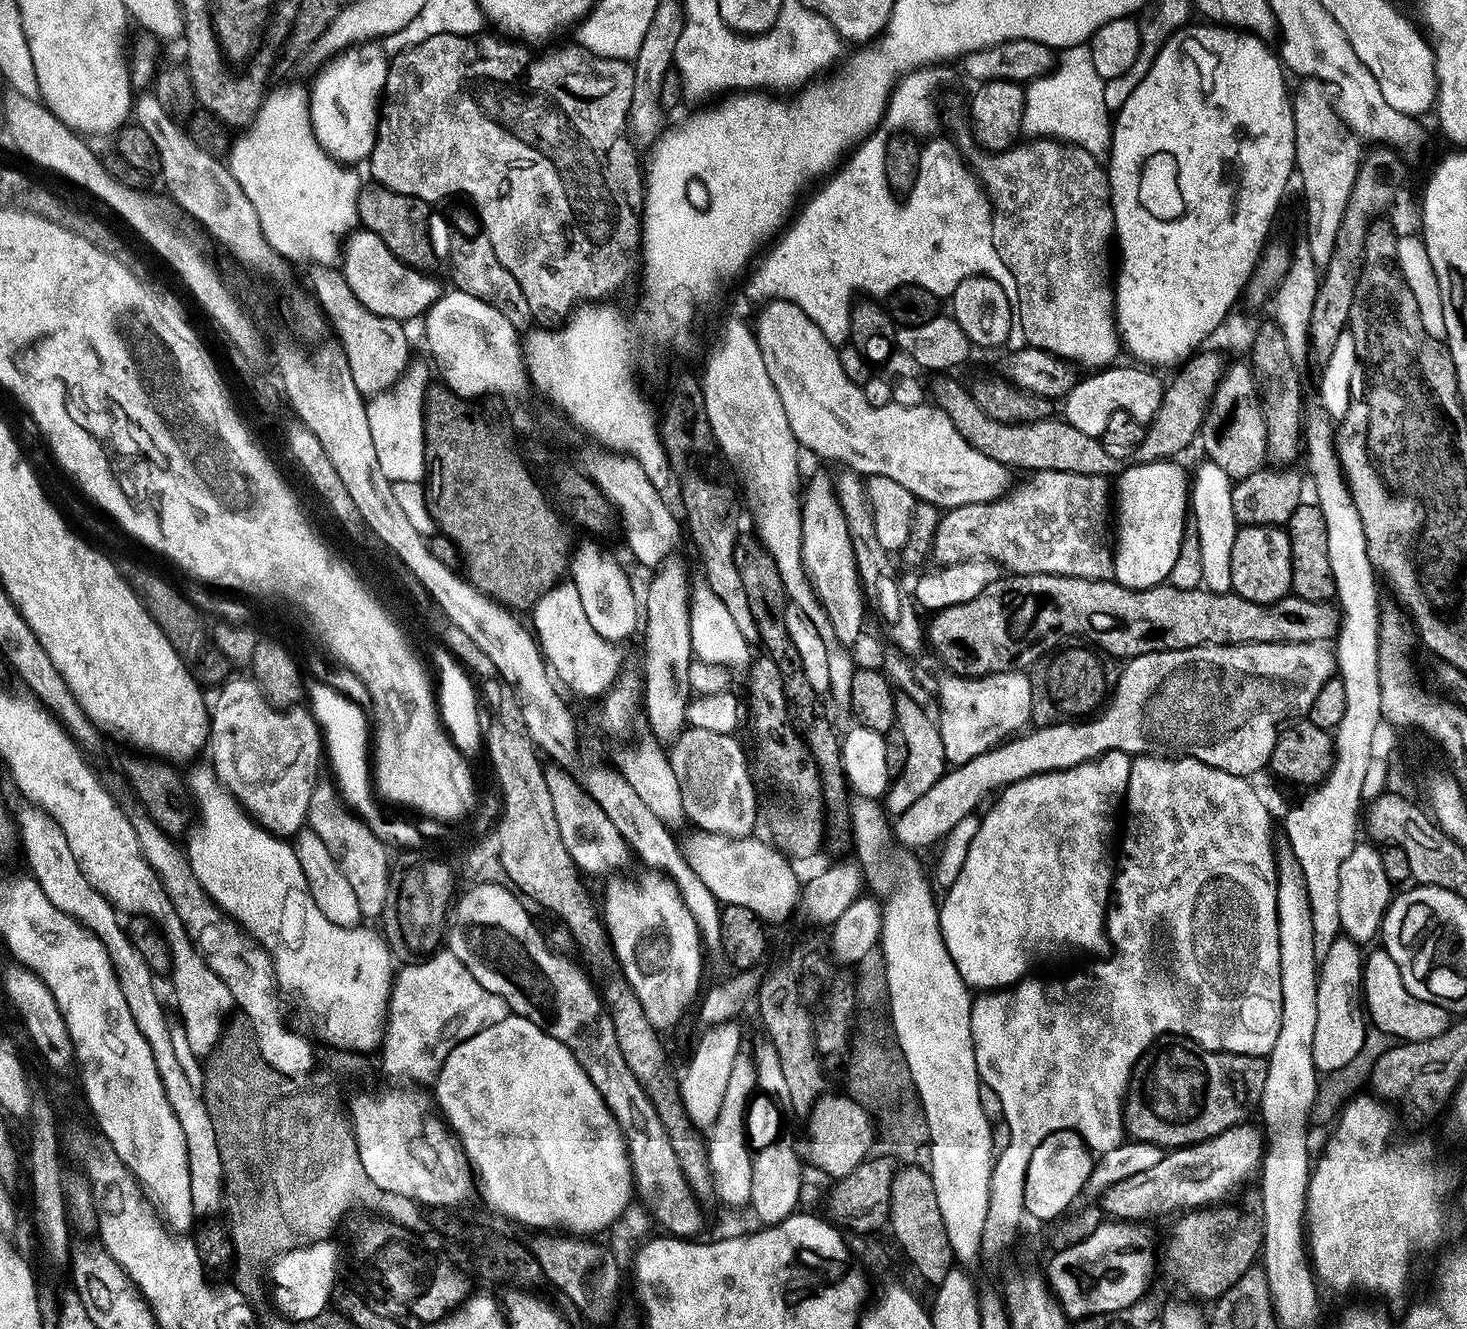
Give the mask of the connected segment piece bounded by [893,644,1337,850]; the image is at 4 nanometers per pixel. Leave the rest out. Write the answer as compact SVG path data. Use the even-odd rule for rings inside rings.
M1203 644L1197 648L1133 656L1125 663L1128 665L1121 670L1120 677L1117 680L1115 677L1114 691L1103 711L1083 722L1033 727L996 745L989 752L978 754L978 758L970 762L949 767L944 776L930 786L930 790L926 790L910 809L895 819L893 837L901 847L929 849L928 840L934 845L943 841L958 822L977 811L975 808L987 792L1003 790L1034 774L1073 768L1087 760L1097 760L1107 752L1127 752L1133 757L1149 754L1169 758L1189 756L1198 762L1206 762L1206 766L1252 778L1255 772L1268 768L1282 726L1307 717L1314 706L1314 698L1318 698L1318 690L1333 679L1337 671L1336 657L1324 648L1327 647L1320 644Z

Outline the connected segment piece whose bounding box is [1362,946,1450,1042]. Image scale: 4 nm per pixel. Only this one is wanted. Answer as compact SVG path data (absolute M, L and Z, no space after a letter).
M1376 946L1372 953L1364 956L1362 999L1367 1019L1400 1042L1434 1040L1445 1032L1450 1023L1450 1014L1445 1008L1422 998L1414 998L1410 990L1406 990L1394 958L1390 958L1382 946Z

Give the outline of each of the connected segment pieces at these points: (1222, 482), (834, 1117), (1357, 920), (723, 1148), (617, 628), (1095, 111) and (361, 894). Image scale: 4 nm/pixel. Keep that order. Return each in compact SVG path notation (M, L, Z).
M1203 462L1190 476L1190 520L1198 530L1198 542L1202 546L1203 587L1210 592L1230 592L1230 552L1234 550L1234 538L1238 527L1232 505L1232 477L1211 462Z
M824 1093L812 1105L808 1113L808 1156L811 1162L824 1173L837 1180L848 1177L871 1153L876 1141L870 1120L871 1115L864 1107L858 1106L846 1094Z
M1357 843L1350 858L1342 862L1338 890L1338 918L1343 935L1361 946L1367 945L1367 940L1372 940L1375 936L1377 939L1381 935L1384 914L1394 896L1394 886L1386 878L1386 870L1382 870L1381 849L1368 844Z
M740 1054L734 1062L730 1078L727 1079L726 1094L723 1095L721 1110L706 1136L709 1168L716 1187L715 1199L729 1209L743 1209L751 1202L751 1174L754 1157L748 1149L748 1136L744 1133L744 1115L748 1112L748 1099L757 1091L756 1068L747 1055Z
M588 544L571 553L570 556L570 582L578 590L578 598L582 598L582 610L586 610L586 618L590 626L602 638L613 642L621 642L632 631L637 631L636 606L638 610L638 596L624 573L624 568L608 552Z
M1088 44L1063 49L1060 61L1047 74L1036 77L1024 90L1024 113L1020 127L1028 138L1051 138L1065 142L1111 141L1113 117L1106 106L1105 80L1094 70Z
M331 779L328 780L317 780L314 794L310 794L307 827L318 834L322 842L326 842L326 850L330 850L338 866L342 866L342 874L346 874L350 886L354 886L354 894L358 894L361 913L365 917L379 917L384 911L390 879L390 863L388 864L388 852L384 849L385 841L371 832L361 817L342 799L337 785Z

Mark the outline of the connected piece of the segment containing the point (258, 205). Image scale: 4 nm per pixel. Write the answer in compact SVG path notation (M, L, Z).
M288 82L278 87L275 85L272 89L269 89L264 97L262 106L258 110L258 114L255 115L252 123L239 135L241 137L235 140L230 150L230 158L227 157L226 160L231 173L234 178L236 178L240 188L244 190L244 194L246 194L246 198L248 198L250 204L252 204L266 240L268 240L270 246L272 246L278 254L292 264L306 259L307 256L312 258L312 262L316 264L326 264L331 261L329 258L333 256L335 251L335 254L339 251L340 239L347 232L353 231L357 227L357 196L364 185L364 178L361 178L358 172L360 171L359 169L352 166L345 166L339 161L333 160L321 145L317 143L316 137L312 133L311 124L308 123L308 109L306 105L309 102L309 91L309 87L305 83L303 85L300 82Z

